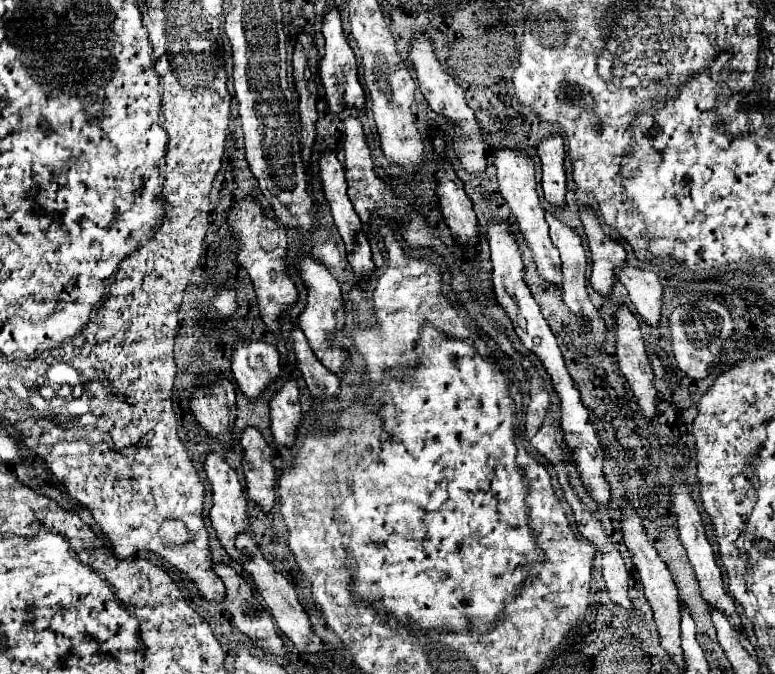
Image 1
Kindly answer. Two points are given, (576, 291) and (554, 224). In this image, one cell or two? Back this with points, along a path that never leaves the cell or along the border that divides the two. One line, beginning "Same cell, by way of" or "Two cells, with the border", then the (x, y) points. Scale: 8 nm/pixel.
Same cell, by way of (572, 258)

